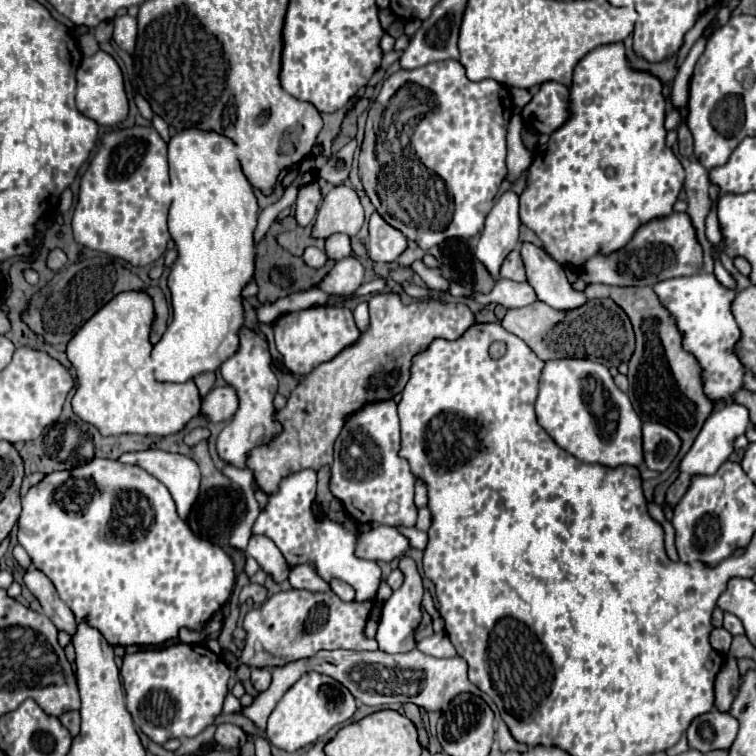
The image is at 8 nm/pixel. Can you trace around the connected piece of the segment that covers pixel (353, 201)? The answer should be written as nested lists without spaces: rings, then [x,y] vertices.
[[[336,185],[324,199],[316,215],[316,225],[312,235],[326,239],[334,233],[346,233],[352,237],[352,247],[356,255],[366,255],[364,245],[356,241],[356,233],[364,223],[364,209],[356,191],[348,185]]]

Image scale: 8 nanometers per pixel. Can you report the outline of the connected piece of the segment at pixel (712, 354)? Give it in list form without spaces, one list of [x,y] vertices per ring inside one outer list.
[[[696,273],[688,277],[676,277],[674,281],[662,281],[654,287],[662,305],[674,313],[678,329],[686,333],[686,351],[694,353],[702,365],[702,377],[706,377],[706,395],[722,405],[730,405],[730,397],[742,387],[742,363],[734,355],[734,343],[740,337],[740,329],[730,313],[730,301],[736,297],[734,289],[724,287],[714,273]]]

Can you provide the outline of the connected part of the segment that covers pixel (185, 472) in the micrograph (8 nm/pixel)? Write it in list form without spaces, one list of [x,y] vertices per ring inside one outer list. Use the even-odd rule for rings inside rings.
[[[160,449],[124,453],[122,463],[138,465],[158,481],[162,481],[176,501],[178,515],[188,519],[198,493],[200,493],[200,469],[194,459],[178,453],[166,453]]]

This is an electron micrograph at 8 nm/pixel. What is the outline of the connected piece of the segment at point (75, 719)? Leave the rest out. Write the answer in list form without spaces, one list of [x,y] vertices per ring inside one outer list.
[[[78,711],[62,713],[62,715],[60,715],[60,721],[62,721],[62,725],[72,733],[72,737],[78,735],[78,731],[80,731],[80,713],[78,713]]]

